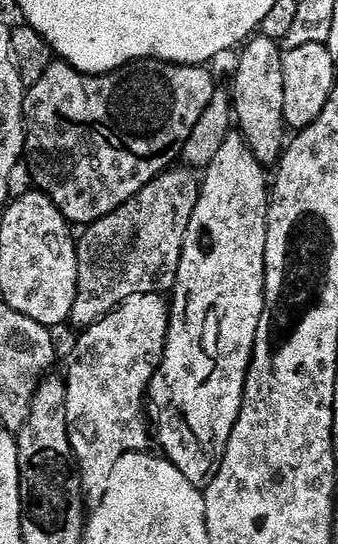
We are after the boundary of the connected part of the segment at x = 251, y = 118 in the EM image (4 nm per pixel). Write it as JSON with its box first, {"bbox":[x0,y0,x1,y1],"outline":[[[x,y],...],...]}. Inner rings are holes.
{"bbox":[230,36,285,168],"outline":[[[255,36],[242,47],[243,55],[235,66],[235,86],[230,87],[233,118],[238,133],[249,144],[253,156],[264,168],[271,168],[283,157],[285,149],[285,68],[280,43]]]}

